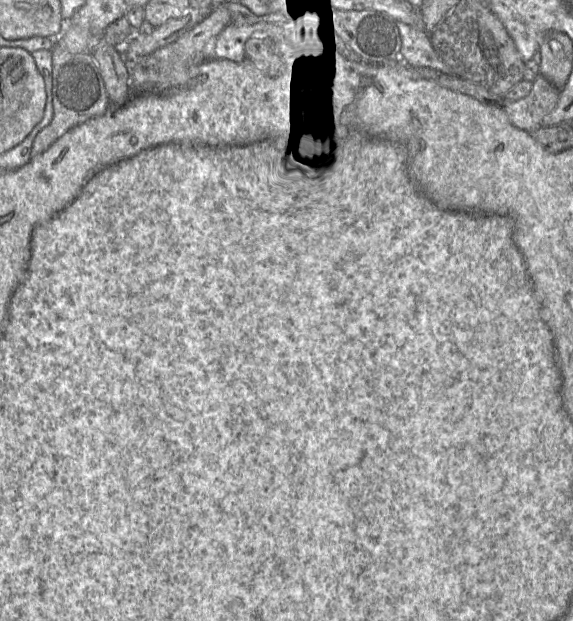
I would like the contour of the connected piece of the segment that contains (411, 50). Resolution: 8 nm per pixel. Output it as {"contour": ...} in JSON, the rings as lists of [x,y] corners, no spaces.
{"contour":[[[403,22],[396,24],[402,40],[400,61],[412,68],[427,67],[444,74],[453,74],[433,48],[429,33]]]}

